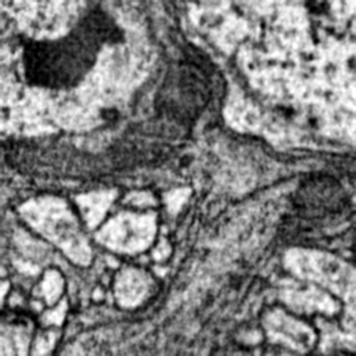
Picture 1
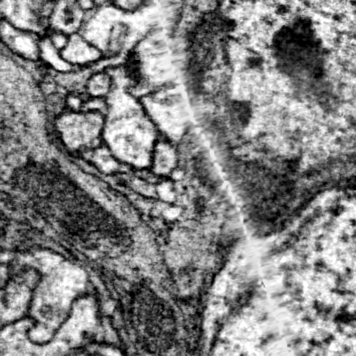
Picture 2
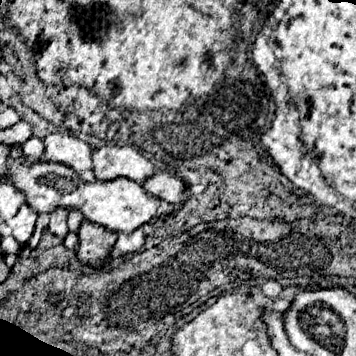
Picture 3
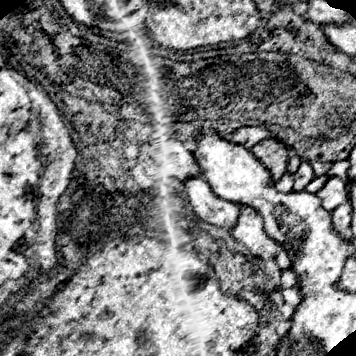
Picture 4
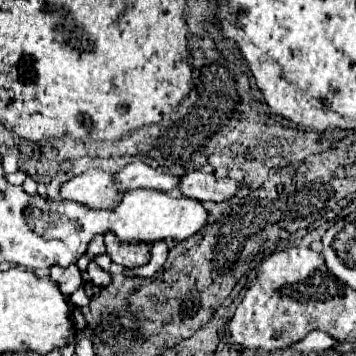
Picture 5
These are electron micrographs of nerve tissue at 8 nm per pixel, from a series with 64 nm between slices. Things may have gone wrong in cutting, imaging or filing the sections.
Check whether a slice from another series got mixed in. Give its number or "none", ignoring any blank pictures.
none

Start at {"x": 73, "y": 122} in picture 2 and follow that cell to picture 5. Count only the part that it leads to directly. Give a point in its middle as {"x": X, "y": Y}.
{"x": 127, "y": 256}

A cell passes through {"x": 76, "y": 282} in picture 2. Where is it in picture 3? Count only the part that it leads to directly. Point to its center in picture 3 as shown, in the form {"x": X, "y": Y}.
{"x": 229, "y": 340}

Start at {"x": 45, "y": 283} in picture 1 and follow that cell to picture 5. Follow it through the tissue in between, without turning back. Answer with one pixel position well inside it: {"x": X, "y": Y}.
{"x": 70, "y": 279}

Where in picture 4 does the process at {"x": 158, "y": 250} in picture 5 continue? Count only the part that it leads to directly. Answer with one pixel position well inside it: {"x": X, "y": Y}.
{"x": 249, "y": 135}

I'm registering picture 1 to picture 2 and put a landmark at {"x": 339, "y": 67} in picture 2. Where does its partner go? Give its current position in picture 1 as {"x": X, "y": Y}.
{"x": 63, "y": 21}

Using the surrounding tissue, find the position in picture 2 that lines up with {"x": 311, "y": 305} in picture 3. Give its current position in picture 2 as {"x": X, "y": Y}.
{"x": 110, "y": 353}

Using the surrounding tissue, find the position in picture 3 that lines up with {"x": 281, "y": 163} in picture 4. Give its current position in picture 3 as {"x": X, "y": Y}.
{"x": 87, "y": 230}

